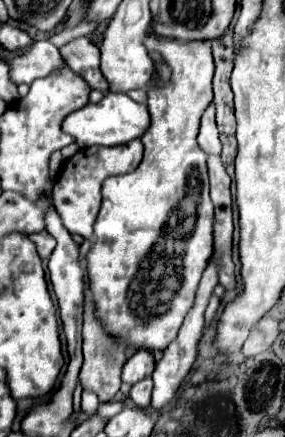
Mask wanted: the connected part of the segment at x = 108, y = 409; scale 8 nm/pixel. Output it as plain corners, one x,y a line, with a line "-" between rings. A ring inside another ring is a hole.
127,398
122,402
118,401
107,402
107,404
101,404
101,406
99,406
97,414
105,416
105,418
111,418
111,416
115,416
115,414
117,414
117,412
120,412
126,405
129,407
133,407
134,402
130,398

